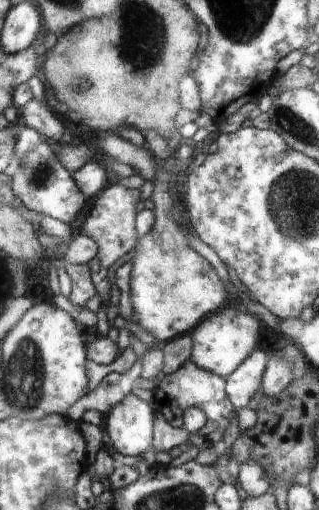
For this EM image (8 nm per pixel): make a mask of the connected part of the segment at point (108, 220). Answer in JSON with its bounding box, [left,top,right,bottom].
[79,184,141,311]

